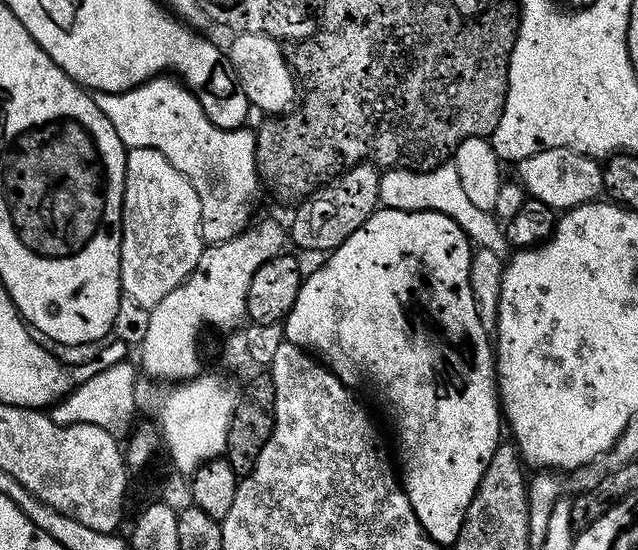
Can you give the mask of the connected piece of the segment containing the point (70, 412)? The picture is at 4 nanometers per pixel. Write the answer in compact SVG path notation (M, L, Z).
M131 360L114 363L105 370L91 376L81 385L73 388L61 401L51 406L50 416L59 425L73 425L74 423L90 423L102 427L106 431L117 435L127 434L133 428L138 408L135 401L135 385L138 380L138 369Z

